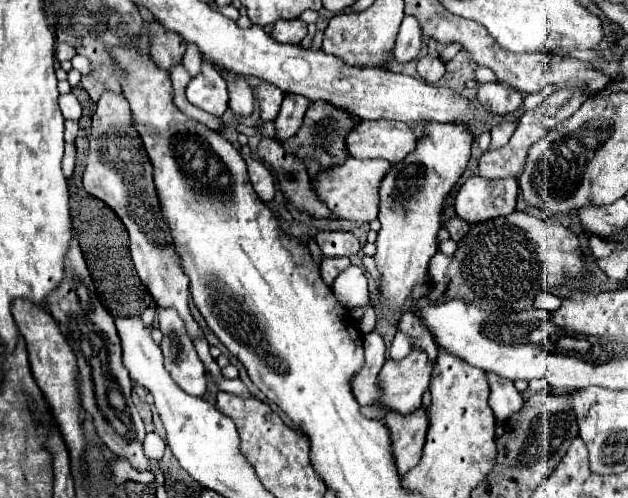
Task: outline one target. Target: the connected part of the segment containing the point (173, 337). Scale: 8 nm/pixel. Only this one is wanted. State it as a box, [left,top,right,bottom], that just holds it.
[145,294,207,396]

